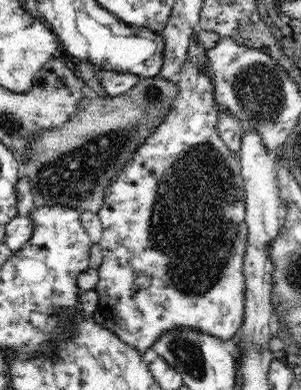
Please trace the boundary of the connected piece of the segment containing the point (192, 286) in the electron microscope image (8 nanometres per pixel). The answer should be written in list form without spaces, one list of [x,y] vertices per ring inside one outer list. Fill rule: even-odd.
[[[198,27],[190,37],[187,60],[177,75],[178,84],[177,96],[173,99],[171,109],[163,122],[157,126],[154,133],[135,151],[133,158],[123,167],[122,173],[112,181],[106,189],[106,198],[102,207],[97,211],[103,227],[102,237],[99,241],[103,260],[98,267],[99,280],[95,287],[99,295],[99,311],[104,318],[101,324],[116,335],[122,343],[134,347],[136,352],[144,355],[156,339],[162,337],[164,331],[176,328],[188,328],[204,332],[231,344],[239,335],[240,326],[243,324],[243,313],[245,306],[245,277],[243,274],[243,259],[247,253],[247,225],[245,222],[245,193],[242,189],[243,179],[241,176],[240,161],[230,154],[228,146],[223,143],[217,129],[217,107],[214,103],[214,86],[212,74],[210,73],[207,51],[202,43],[199,43],[197,35]]]

